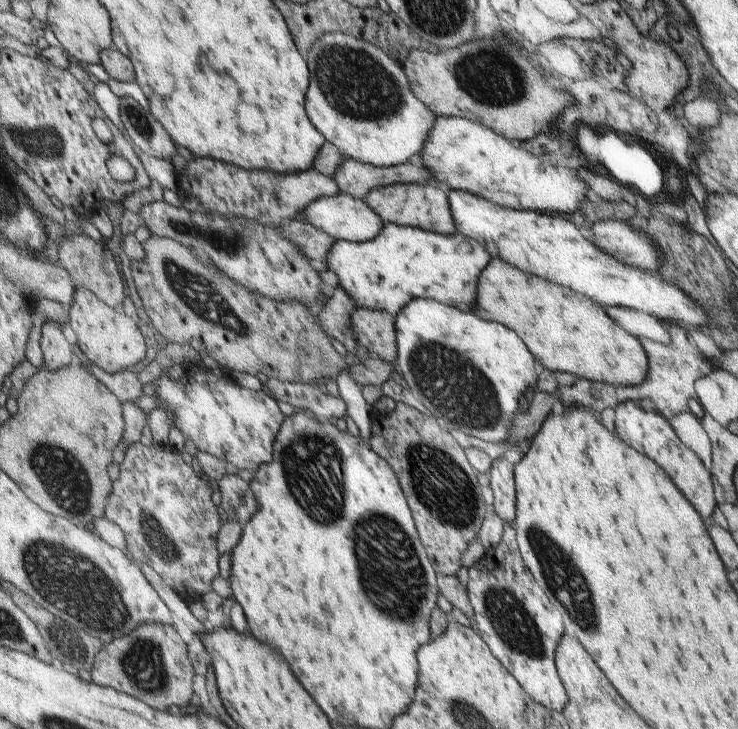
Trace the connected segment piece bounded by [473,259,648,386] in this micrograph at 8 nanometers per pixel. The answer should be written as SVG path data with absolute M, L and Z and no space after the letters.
M490 259L478 276L475 298L475 315L486 321L495 320L515 332L531 352L530 355L549 371L569 372L590 381L623 386L639 384L647 376L648 358L641 340L609 320L601 306L570 288L545 282L501 259Z

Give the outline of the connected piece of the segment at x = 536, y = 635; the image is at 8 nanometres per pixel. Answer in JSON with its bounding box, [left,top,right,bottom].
[466,523,567,712]

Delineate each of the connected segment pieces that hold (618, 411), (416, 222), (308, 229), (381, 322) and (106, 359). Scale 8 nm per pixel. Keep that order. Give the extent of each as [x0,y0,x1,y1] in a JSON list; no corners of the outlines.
[[614,401,715,518],[363,184,457,235],[280,219,335,265],[350,307,397,362],[68,287,147,374]]

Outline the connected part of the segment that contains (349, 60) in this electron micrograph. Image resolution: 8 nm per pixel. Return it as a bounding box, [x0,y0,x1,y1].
[307,33,435,167]

